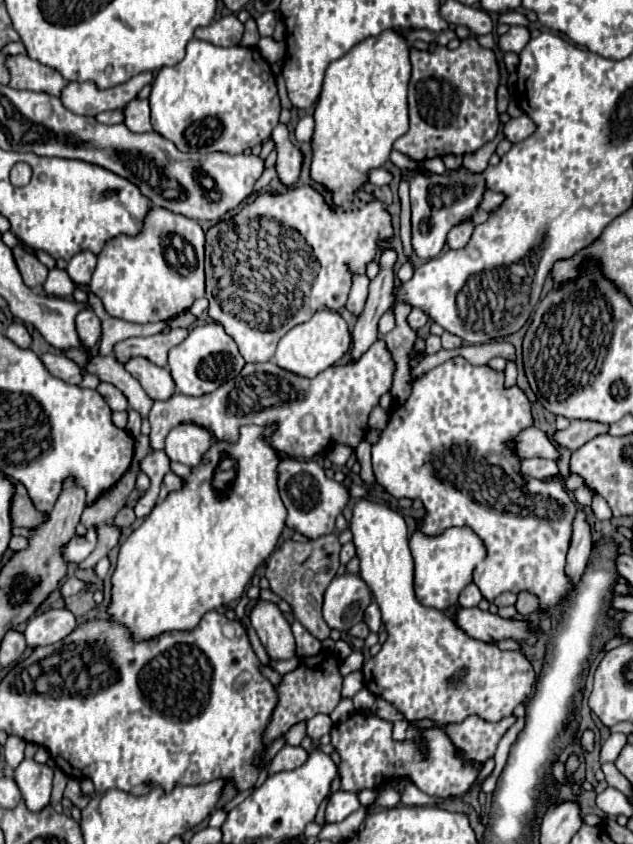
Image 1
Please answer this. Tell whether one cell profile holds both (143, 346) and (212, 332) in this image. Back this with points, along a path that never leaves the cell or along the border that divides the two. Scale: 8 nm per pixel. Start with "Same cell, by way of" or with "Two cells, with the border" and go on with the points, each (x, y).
Two cells, with the border (167, 367), (169, 351), (173, 347), (176, 347), (177, 345), (180, 345), (183, 341), (185, 341), (185, 339), (189, 336), (190, 330)

